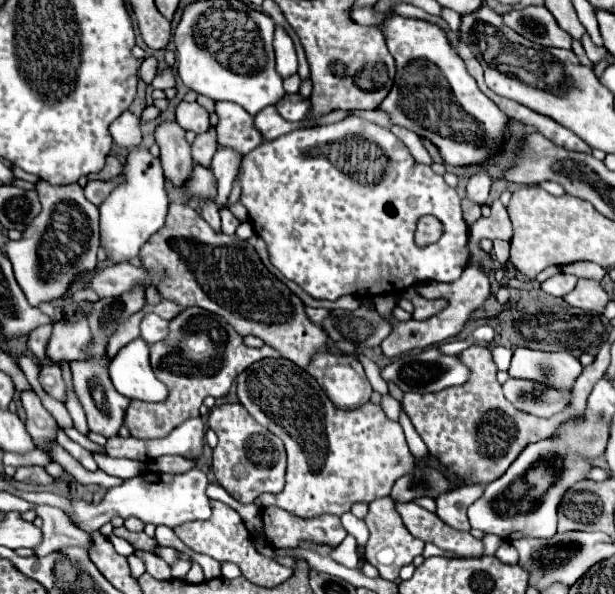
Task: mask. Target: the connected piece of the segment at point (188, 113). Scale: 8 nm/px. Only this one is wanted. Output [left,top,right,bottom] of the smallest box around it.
[177,102,209,134]

